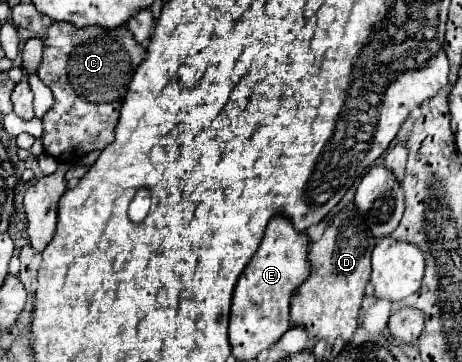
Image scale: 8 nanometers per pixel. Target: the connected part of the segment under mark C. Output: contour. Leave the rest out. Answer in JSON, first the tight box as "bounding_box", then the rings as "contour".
{"bounding_box":[37,22,145,164],"contour":[[[53,22],[43,34],[43,42],[45,52],[37,76],[51,88],[55,104],[43,116],[45,132],[41,140],[47,154],[59,162],[77,164],[81,156],[103,150],[113,142],[121,102],[135,68],[145,58],[145,48],[129,34],[127,26],[117,26],[117,30],[87,26],[81,30],[69,22]]]}

